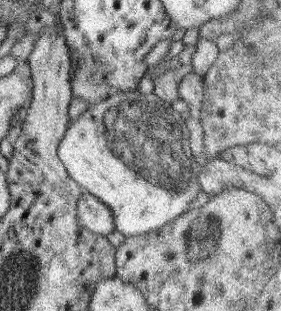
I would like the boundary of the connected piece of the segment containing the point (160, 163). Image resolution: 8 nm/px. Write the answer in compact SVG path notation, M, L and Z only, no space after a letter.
M136 90L113 92L68 121L56 155L81 189L111 212L114 230L125 237L141 236L165 225L171 198L169 190L189 190L189 186L193 186L193 194L199 192L196 176L202 166L193 160L188 147L188 130L182 122L177 112L152 93L143 94Z

